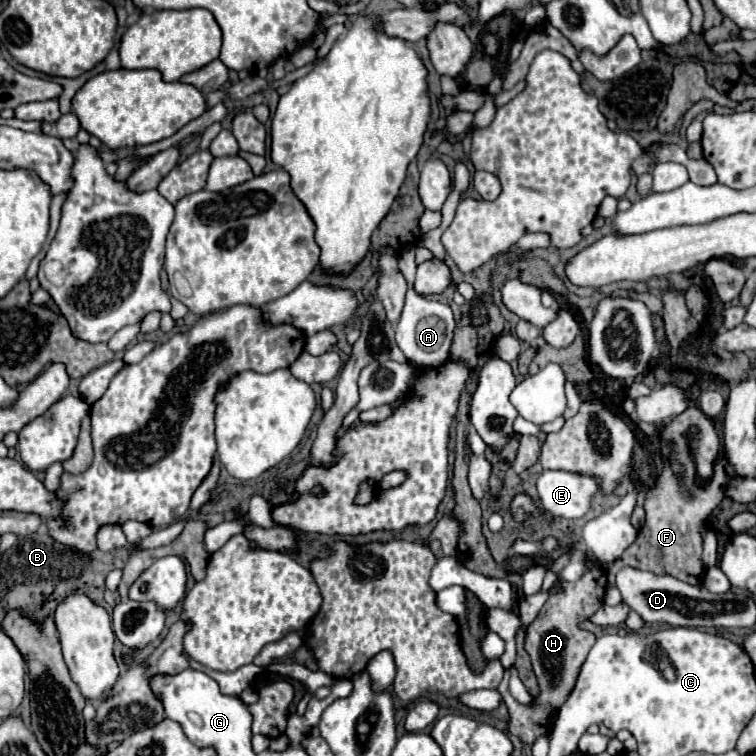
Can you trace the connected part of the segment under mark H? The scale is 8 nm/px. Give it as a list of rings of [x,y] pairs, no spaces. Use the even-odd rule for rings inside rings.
[[[593,567],[587,575],[583,575],[575,583],[565,583],[563,581],[563,591],[557,595],[551,595],[543,609],[539,611],[537,619],[527,627],[527,637],[525,637],[525,651],[531,657],[533,671],[537,675],[539,683],[539,695],[529,703],[521,705],[515,701],[507,689],[507,679],[497,687],[497,691],[503,697],[503,703],[509,709],[509,733],[519,737],[523,743],[533,745],[537,737],[541,735],[551,735],[553,727],[547,725],[555,719],[557,709],[567,701],[569,693],[575,687],[577,675],[581,671],[581,665],[587,659],[589,649],[595,643],[595,635],[591,631],[583,631],[579,623],[587,621],[601,605],[605,597],[605,587],[607,587],[607,577],[605,571],[599,567]],[[543,721],[543,723],[539,723]]]

